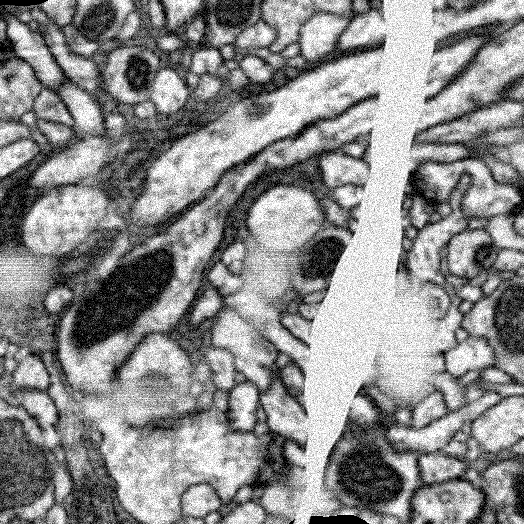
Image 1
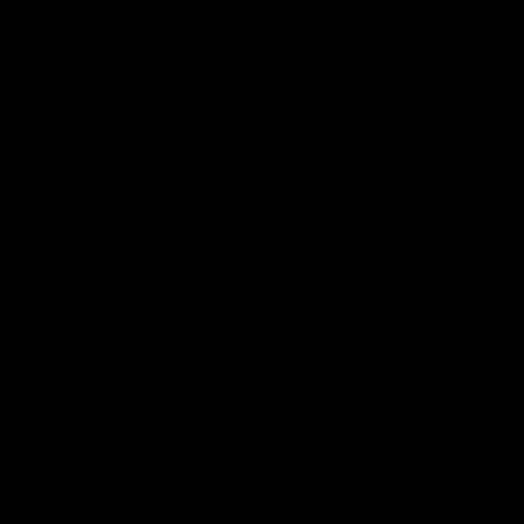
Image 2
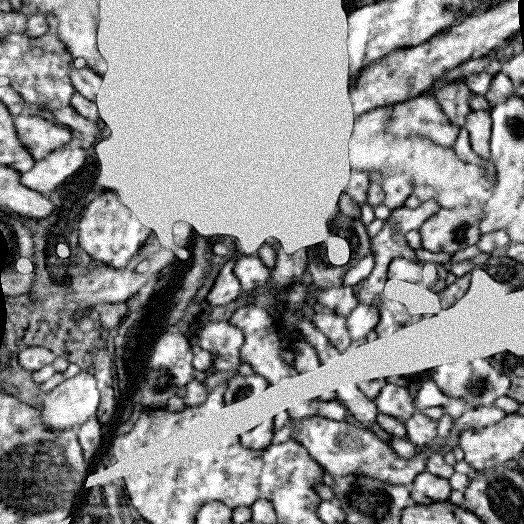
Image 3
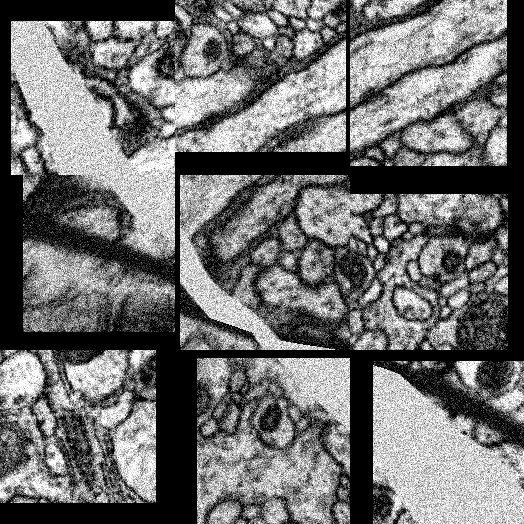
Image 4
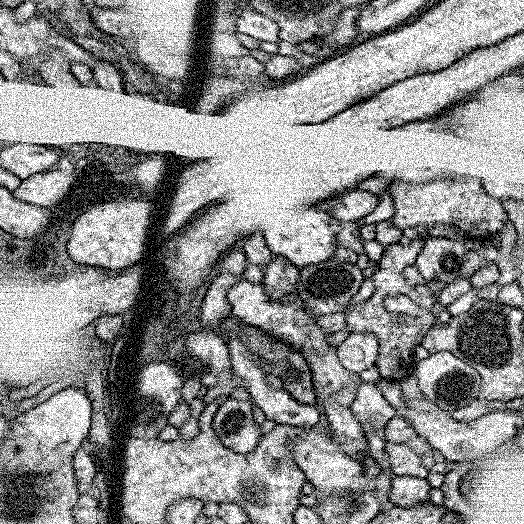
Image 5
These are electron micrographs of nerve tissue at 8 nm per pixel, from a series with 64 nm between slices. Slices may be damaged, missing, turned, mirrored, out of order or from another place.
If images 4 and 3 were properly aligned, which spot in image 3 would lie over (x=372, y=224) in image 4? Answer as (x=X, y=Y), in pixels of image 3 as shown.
(x=370, y=189)

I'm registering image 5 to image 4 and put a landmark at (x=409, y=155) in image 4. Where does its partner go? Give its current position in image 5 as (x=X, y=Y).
(x=405, y=186)

